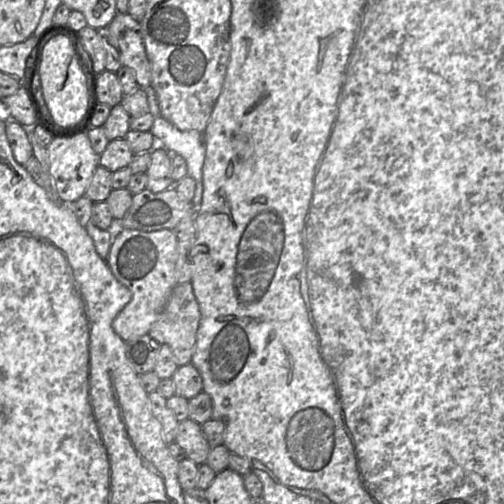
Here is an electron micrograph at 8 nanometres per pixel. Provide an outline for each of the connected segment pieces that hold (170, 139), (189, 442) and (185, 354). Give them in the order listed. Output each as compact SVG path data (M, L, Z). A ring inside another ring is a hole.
M152 86L144 89L148 100L150 114L154 123L150 132L159 138L163 147L171 154L181 155L187 163L188 176L196 182L196 189L192 204L195 208L202 203L203 194L203 165L205 160L204 134L196 130L179 130L162 117L158 98Z
M191 419L179 422L175 442L185 452L186 458L197 465L206 463L211 447L201 425Z
M190 282L178 283L148 335L168 345L179 366L191 363L197 342L200 308Z

